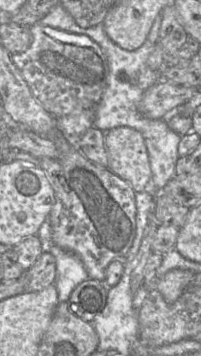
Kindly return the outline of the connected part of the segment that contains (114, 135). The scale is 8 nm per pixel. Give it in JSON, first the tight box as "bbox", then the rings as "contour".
{"bbox":[104,127,157,195],"contour":[[[119,127],[105,133],[104,144],[108,158],[107,167],[112,173],[127,182],[136,193],[147,192],[157,195],[157,190],[151,181],[151,169],[144,138],[140,132],[129,127]]]}

